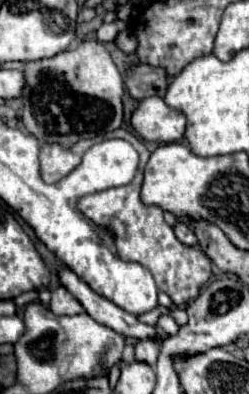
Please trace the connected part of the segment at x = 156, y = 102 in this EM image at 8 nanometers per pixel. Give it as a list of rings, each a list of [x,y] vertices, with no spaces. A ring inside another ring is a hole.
[[[147,97],[131,113],[131,127],[145,141],[171,143],[183,139],[185,115],[167,107],[161,97]]]

